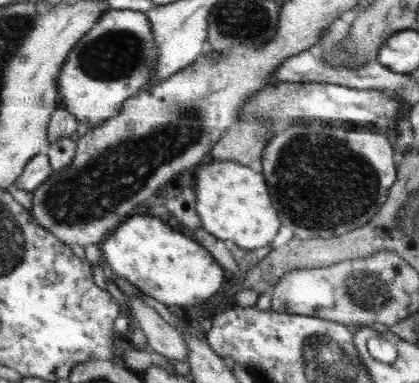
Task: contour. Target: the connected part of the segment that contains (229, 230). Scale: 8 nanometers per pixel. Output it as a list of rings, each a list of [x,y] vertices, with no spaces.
[[[203,162],[189,175],[195,192],[195,212],[202,229],[222,240],[233,240],[236,246],[256,249],[268,246],[282,226],[261,172],[236,162]]]

